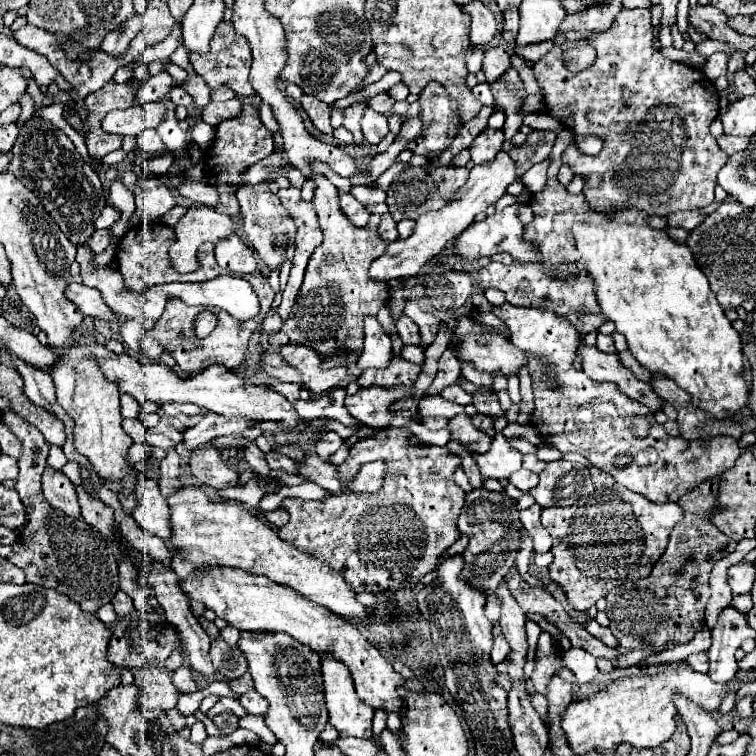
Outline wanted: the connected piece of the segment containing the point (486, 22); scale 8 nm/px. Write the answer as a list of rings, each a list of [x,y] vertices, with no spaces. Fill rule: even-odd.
[[[481,1],[465,5],[465,11],[471,15],[471,45],[489,45],[497,33],[493,13]]]

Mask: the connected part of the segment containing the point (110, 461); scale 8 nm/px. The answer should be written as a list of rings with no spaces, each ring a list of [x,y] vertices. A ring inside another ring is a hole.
[[[61,359],[53,371],[53,381],[57,389],[59,405],[73,417],[75,421],[75,449],[85,455],[93,471],[101,479],[123,479],[125,491],[119,493],[121,505],[127,513],[135,507],[133,487],[135,487],[135,467],[125,461],[127,449],[131,447],[131,437],[121,429],[121,409],[119,409],[119,391],[117,385],[105,381],[95,361],[65,361]]]

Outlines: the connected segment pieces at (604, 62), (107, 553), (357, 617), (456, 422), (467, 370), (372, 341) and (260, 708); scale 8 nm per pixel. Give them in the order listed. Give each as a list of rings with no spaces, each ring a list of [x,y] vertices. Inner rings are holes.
[[[621,9],[607,31],[593,33],[593,37],[587,37],[585,43],[597,53],[595,63],[585,71],[569,71],[561,47],[553,47],[539,63],[535,63],[533,69],[537,83],[543,89],[547,113],[563,127],[569,127],[573,133],[597,135],[603,141],[603,151],[595,157],[581,155],[575,145],[563,153],[563,161],[569,163],[577,175],[581,173],[585,177],[583,193],[591,209],[605,215],[613,215],[623,209],[637,209],[647,215],[665,217],[675,211],[699,209],[713,203],[717,173],[729,159],[709,133],[709,125],[719,115],[719,95],[715,85],[699,69],[673,63],[665,59],[660,51],[653,51],[649,9]],[[643,85],[647,85],[645,107]],[[649,101],[665,103],[649,107]]]
[[[5,411],[3,419],[5,425],[9,425],[13,429],[13,433],[23,441],[23,455],[19,459],[19,477],[17,477],[17,493],[27,509],[29,515],[29,527],[19,533],[17,541],[11,547],[11,555],[7,557],[13,565],[17,565],[19,569],[23,569],[25,577],[29,583],[41,585],[41,587],[51,587],[67,597],[71,597],[75,603],[81,605],[81,609],[89,611],[89,613],[97,613],[97,609],[103,603],[109,603],[117,589],[119,589],[119,579],[117,579],[117,547],[113,547],[111,543],[105,545],[105,539],[91,527],[87,525],[83,519],[75,519],[75,517],[67,517],[67,515],[57,515],[57,511],[43,499],[41,493],[41,473],[45,469],[45,459],[49,453],[49,445],[43,441],[43,435],[29,423],[25,423],[19,415]]]
[[[185,485],[179,487],[175,493],[171,493],[167,497],[167,505],[169,505],[169,523],[173,529],[173,545],[175,549],[171,551],[171,569],[179,575],[179,577],[187,577],[189,573],[193,573],[197,567],[203,565],[227,565],[227,567],[241,567],[245,571],[251,571],[255,575],[265,575],[271,581],[297,589],[301,595],[305,595],[307,599],[311,599],[313,603],[319,603],[323,607],[327,607],[329,611],[333,611],[335,615],[341,615],[345,619],[353,619],[353,621],[361,621],[365,617],[369,617],[367,609],[355,601],[355,591],[343,581],[343,577],[339,573],[333,573],[325,563],[313,561],[309,559],[307,553],[299,551],[297,547],[289,545],[287,541],[283,541],[277,531],[273,531],[267,523],[259,521],[251,511],[247,511],[241,503],[237,501],[211,501],[205,493],[203,487],[195,487],[195,485]]]
[[[467,414],[451,417],[447,421],[447,427],[451,431],[451,439],[471,453],[487,453],[489,445],[493,443],[493,437],[485,437],[485,433],[475,429],[471,417]]]
[[[460,361],[460,365],[461,375],[465,377],[468,381],[476,385],[483,385],[492,389],[493,380],[491,379],[489,373],[476,370],[472,363],[465,363]]]
[[[365,317],[363,329],[365,329],[365,345],[361,357],[357,359],[357,367],[359,369],[387,367],[391,359],[391,339],[379,325],[377,317]]]
[[[255,689],[247,691],[245,695],[241,695],[241,697],[239,697],[239,703],[241,703],[243,709],[245,709],[247,713],[251,713],[251,715],[261,715],[261,717],[265,717],[265,713],[269,711],[269,703],[267,703],[265,697],[261,697]]]

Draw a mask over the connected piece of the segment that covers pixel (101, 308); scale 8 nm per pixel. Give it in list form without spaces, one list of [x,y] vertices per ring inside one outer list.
[[[69,283],[65,287],[65,297],[69,297],[69,301],[73,301],[73,305],[77,305],[77,309],[81,309],[83,315],[99,317],[103,321],[117,321],[117,317],[101,299],[99,289],[85,287],[83,283]]]

